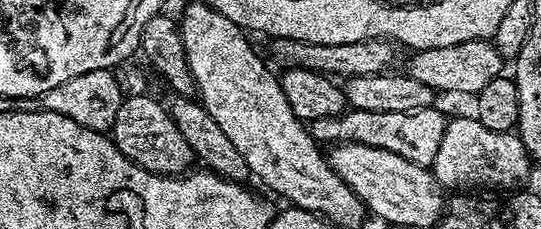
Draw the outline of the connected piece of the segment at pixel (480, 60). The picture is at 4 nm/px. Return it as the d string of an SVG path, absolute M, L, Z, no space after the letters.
M487 39L462 41L458 45L442 45L442 49L426 49L412 51L409 54L406 74L414 81L422 81L422 85L430 85L434 93L449 91L452 95L468 95L475 97L479 91L486 89L490 81L501 78L506 60L501 57L495 42Z

